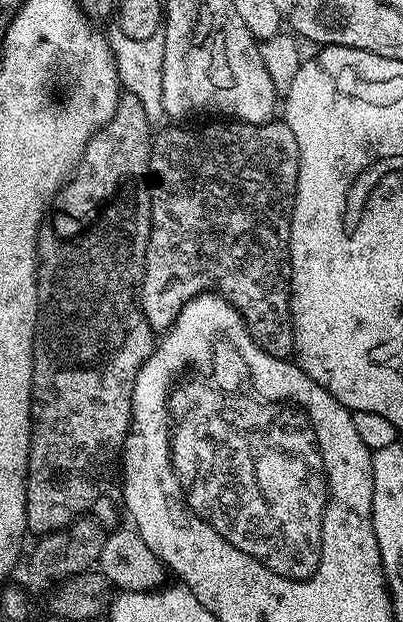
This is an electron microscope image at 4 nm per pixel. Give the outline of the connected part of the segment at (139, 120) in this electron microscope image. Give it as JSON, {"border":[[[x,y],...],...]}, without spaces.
{"border":[[[126,93],[126,94],[123,94],[123,95],[122,95],[122,96],[121,96],[121,98],[119,98],[119,101],[118,101],[118,108],[117,108],[117,109],[116,109],[116,113],[115,113],[115,114],[114,114],[114,116],[113,116],[113,117],[111,117],[111,118],[110,118],[110,119],[109,119],[109,120],[108,120],[108,122],[107,122],[107,123],[104,123],[104,124],[102,124],[102,128],[100,128],[100,130],[98,130],[98,132],[97,132],[97,133],[96,133],[96,134],[94,134],[94,136],[93,136],[93,137],[92,137],[92,138],[90,138],[90,140],[89,140],[89,141],[88,141],[88,145],[87,145],[87,146],[86,146],[86,148],[85,148],[85,149],[84,149],[84,153],[83,153],[83,154],[82,154],[82,159],[81,159],[81,160],[80,160],[80,162],[79,162],[79,163],[78,163],[78,165],[77,165],[77,167],[75,167],[75,169],[74,169],[74,173],[73,173],[73,175],[71,175],[71,176],[70,176],[70,178],[69,178],[69,179],[67,179],[67,180],[66,180],[66,182],[65,182],[65,183],[63,183],[63,184],[62,184],[62,189],[61,189],[61,191],[59,191],[59,192],[58,192],[58,194],[57,194],[57,196],[56,196],[56,198],[55,198],[55,200],[54,200],[54,202],[53,202],[53,204],[52,204],[52,206],[51,206],[51,207],[50,207],[50,208],[49,208],[49,211],[48,211],[48,221],[46,221],[46,222],[43,222],[43,225],[42,225],[42,228],[40,228],[40,229],[39,229],[39,230],[38,230],[38,328],[37,328],[37,329],[36,329],[36,333],[35,333],[35,334],[34,334],[34,372],[33,372],[33,373],[32,373],[32,385],[33,385],[33,386],[34,386],[34,392],[33,392],[33,393],[32,393],[32,397],[31,397],[31,398],[30,398],[30,456],[29,456],[29,457],[28,457],[28,473],[27,473],[27,474],[26,474],[26,530],[27,530],[27,532],[30,532],[30,533],[33,533],[33,534],[34,534],[34,531],[35,531],[35,533],[36,533],[36,534],[35,534],[35,536],[38,536],[38,537],[41,537],[41,536],[44,536],[44,535],[48,535],[48,534],[50,534],[50,532],[51,532],[51,531],[58,531],[58,530],[60,530],[60,529],[61,529],[61,528],[62,528],[62,527],[67,527],[67,525],[69,525],[69,523],[73,523],[73,522],[74,522],[74,520],[75,520],[75,519],[77,519],[77,518],[79,518],[79,517],[82,517],[82,516],[85,516],[85,515],[86,515],[86,514],[87,514],[87,513],[89,513],[89,514],[90,514],[90,515],[91,515],[91,516],[93,516],[93,518],[95,518],[95,519],[97,519],[97,520],[98,520],[98,522],[99,522],[99,523],[101,523],[101,524],[102,524],[102,526],[103,526],[103,528],[106,528],[106,529],[114,529],[114,528],[117,528],[117,527],[118,527],[118,526],[119,526],[119,523],[120,523],[120,520],[118,520],[118,511],[119,511],[119,515],[120,515],[120,512],[121,512],[121,511],[122,511],[122,510],[123,510],[123,507],[124,507],[124,504],[123,504],[123,501],[122,501],[122,488],[121,488],[121,486],[120,486],[120,483],[119,483],[119,480],[117,480],[117,481],[116,481],[116,480],[114,480],[114,471],[115,471],[115,475],[116,475],[116,468],[117,468],[117,467],[118,467],[118,466],[119,466],[119,463],[120,463],[120,456],[121,456],[121,454],[122,454],[122,449],[123,449],[123,447],[125,447],[125,445],[126,445],[126,435],[127,435],[127,433],[129,433],[129,432],[130,432],[130,414],[131,414],[131,413],[132,413],[132,393],[133,393],[133,392],[134,392],[134,382],[135,382],[135,381],[136,381],[136,377],[137,377],[137,376],[138,376],[138,371],[139,371],[139,369],[141,369],[141,368],[142,368],[142,366],[143,366],[143,365],[144,365],[144,361],[145,361],[145,360],[146,360],[146,358],[148,358],[148,357],[149,357],[149,356],[150,356],[150,354],[152,354],[152,353],[153,353],[153,351],[154,351],[154,345],[155,345],[155,342],[156,342],[156,332],[154,332],[154,330],[152,330],[152,328],[150,328],[150,326],[149,326],[149,325],[148,325],[148,321],[147,321],[147,320],[146,320],[146,318],[145,318],[145,317],[144,317],[144,313],[143,313],[143,312],[142,312],[142,297],[141,297],[141,294],[140,294],[140,292],[141,292],[141,289],[142,289],[142,274],[143,274],[143,273],[144,273],[144,269],[145,269],[145,268],[146,268],[146,246],[147,246],[147,245],[148,245],[148,241],[149,241],[149,240],[150,240],[150,196],[151,196],[151,194],[152,194],[152,172],[151,172],[151,170],[150,170],[150,149],[151,149],[151,146],[152,146],[152,130],[151,130],[151,131],[150,131],[150,127],[152,127],[152,121],[151,121],[151,119],[149,119],[149,118],[148,118],[148,117],[147,117],[147,115],[146,115],[146,114],[145,114],[145,113],[144,113],[144,105],[143,105],[143,104],[142,104],[142,102],[141,102],[141,101],[140,101],[140,100],[139,100],[139,99],[138,99],[138,98],[137,98],[137,97],[136,97],[136,96],[134,96],[134,95],[132,95],[132,94],[129,94],[129,93]]]}

